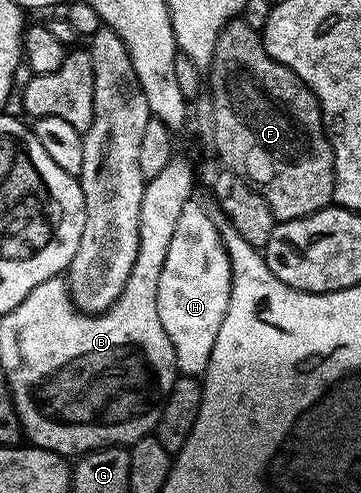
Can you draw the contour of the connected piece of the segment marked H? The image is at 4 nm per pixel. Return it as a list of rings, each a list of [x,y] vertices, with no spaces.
[[[192,201],[184,205],[176,233],[172,233],[172,242],[168,247],[168,257],[164,257],[164,273],[160,273],[160,289],[156,293],[156,313],[160,313],[160,325],[172,341],[176,353],[176,365],[184,375],[201,376],[212,357],[212,345],[216,345],[216,336],[220,334],[220,325],[224,325],[224,313],[228,313],[228,301],[232,293],[232,273],[228,253],[222,244],[222,232],[219,224],[198,204]]]

